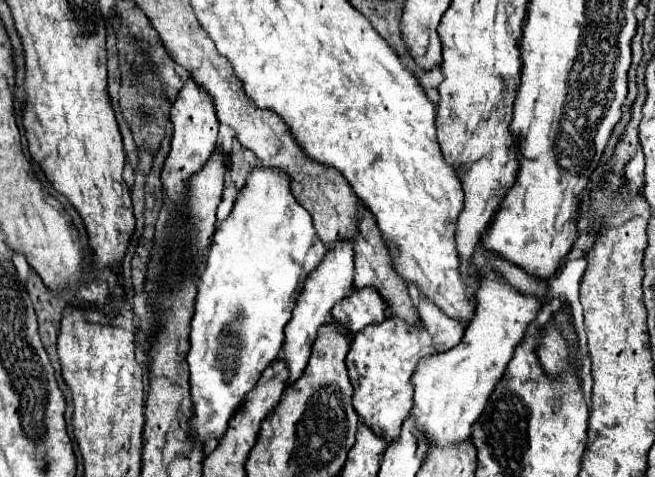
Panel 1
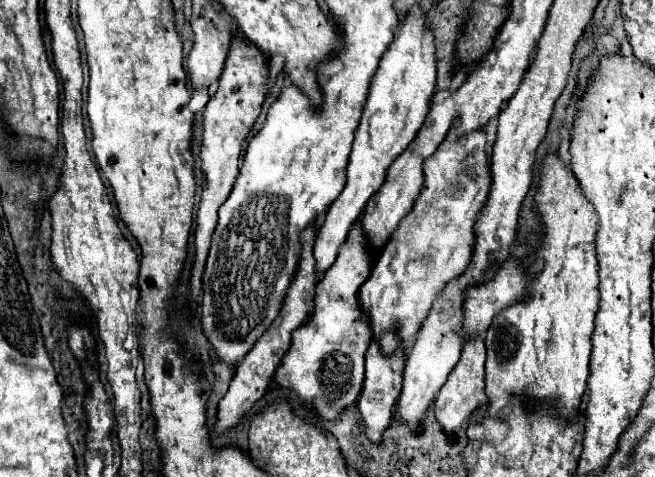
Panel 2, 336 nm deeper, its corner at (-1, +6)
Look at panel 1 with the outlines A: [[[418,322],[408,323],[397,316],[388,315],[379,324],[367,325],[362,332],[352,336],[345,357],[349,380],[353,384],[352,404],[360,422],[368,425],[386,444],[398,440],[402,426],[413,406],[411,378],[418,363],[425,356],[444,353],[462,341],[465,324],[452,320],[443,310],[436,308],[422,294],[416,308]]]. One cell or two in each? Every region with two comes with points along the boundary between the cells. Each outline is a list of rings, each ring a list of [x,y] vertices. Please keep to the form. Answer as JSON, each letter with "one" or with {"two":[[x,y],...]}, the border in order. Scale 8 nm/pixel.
{"A":"one"}

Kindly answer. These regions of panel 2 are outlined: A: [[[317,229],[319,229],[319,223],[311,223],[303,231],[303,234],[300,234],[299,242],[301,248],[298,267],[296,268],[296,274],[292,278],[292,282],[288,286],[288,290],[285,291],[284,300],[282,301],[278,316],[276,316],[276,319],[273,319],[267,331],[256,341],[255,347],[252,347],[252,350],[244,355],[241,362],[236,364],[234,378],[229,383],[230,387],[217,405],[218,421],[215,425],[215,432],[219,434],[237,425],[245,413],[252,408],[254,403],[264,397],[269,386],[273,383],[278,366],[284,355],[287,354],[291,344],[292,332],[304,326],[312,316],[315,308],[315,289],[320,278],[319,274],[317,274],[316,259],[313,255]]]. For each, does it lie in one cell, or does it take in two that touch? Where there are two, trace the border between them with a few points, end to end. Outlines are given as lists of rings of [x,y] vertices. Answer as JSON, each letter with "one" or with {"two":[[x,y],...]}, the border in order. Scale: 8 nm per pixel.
{"A":"one"}

